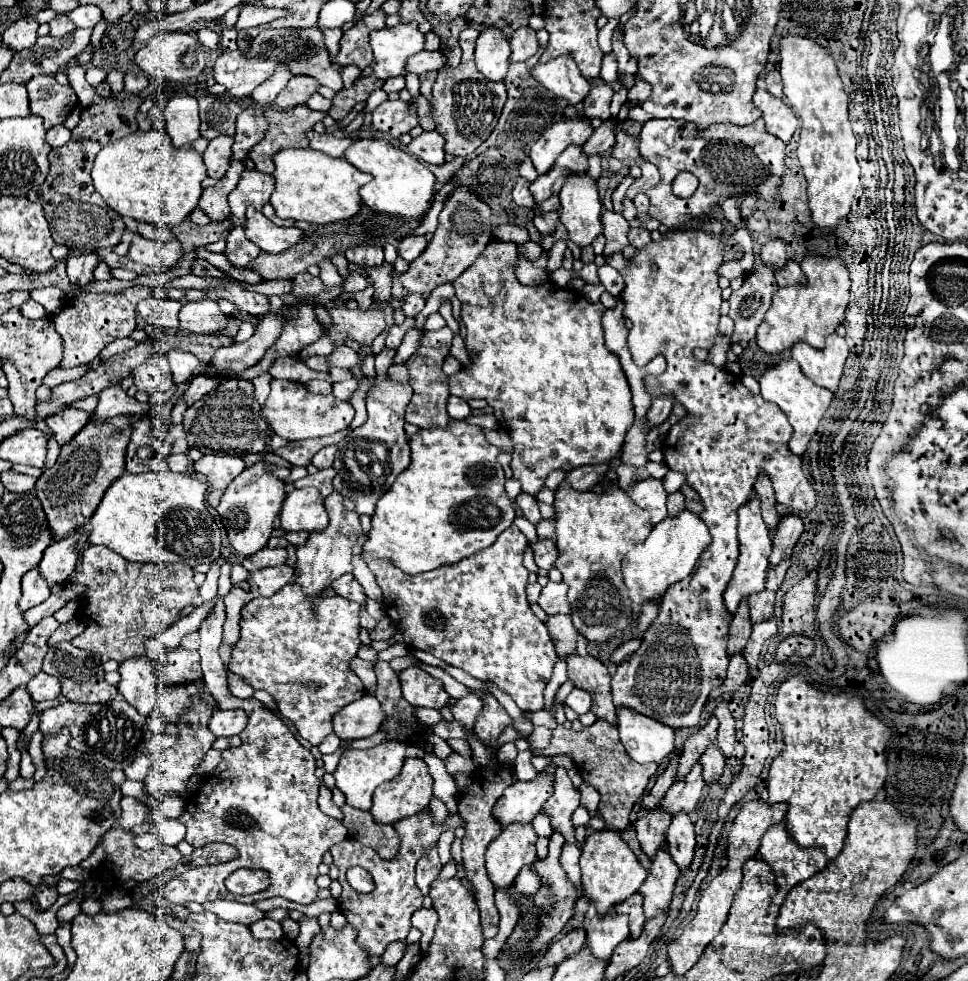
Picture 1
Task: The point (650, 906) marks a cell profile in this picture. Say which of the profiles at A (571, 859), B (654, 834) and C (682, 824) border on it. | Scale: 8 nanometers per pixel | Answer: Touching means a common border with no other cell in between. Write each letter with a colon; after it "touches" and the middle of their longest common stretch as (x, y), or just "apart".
A: apart
B: touches (657, 853)
C: touches (672, 860)

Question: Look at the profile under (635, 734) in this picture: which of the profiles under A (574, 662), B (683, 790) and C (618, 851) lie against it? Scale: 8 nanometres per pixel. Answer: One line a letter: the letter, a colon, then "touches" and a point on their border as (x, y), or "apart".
A: touches (616, 717)
B: apart
C: apart

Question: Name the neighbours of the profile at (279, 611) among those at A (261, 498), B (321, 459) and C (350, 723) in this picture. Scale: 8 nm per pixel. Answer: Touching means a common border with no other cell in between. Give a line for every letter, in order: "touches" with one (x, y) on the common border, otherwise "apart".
A: apart
B: apart
C: touches (343, 708)

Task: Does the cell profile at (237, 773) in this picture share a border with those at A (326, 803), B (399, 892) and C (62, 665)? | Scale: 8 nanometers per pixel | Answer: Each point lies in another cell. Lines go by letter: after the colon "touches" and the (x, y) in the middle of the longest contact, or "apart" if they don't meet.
A: touches (322, 810)
B: touches (337, 842)
C: apart

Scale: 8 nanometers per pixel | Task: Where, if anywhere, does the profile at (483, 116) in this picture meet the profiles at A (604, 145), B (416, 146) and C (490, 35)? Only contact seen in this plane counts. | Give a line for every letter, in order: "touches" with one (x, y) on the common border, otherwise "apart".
A: apart
B: touches (444, 139)
C: touches (477, 67)

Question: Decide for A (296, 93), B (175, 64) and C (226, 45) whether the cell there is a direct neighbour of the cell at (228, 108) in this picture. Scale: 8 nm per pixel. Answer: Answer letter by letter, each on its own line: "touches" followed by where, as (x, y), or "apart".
A: apart
B: apart
C: apart

